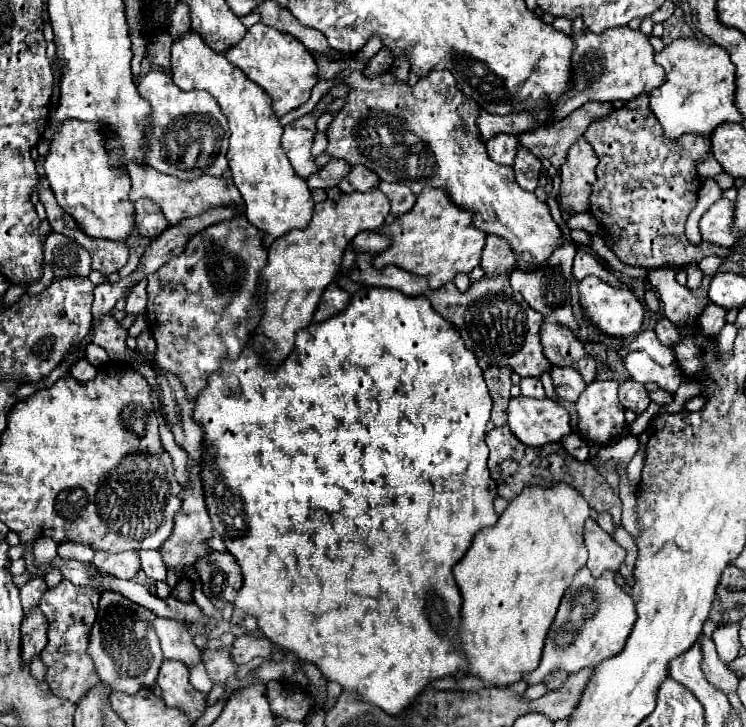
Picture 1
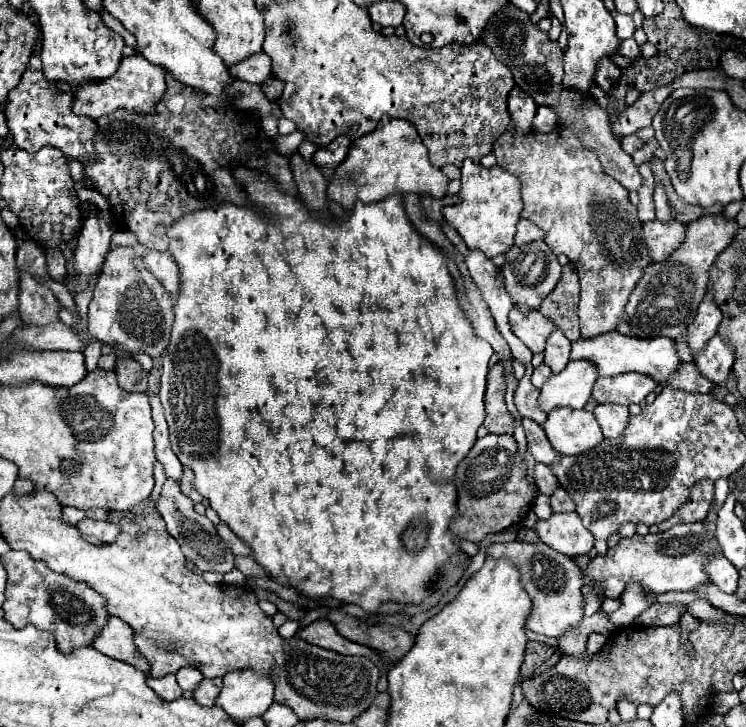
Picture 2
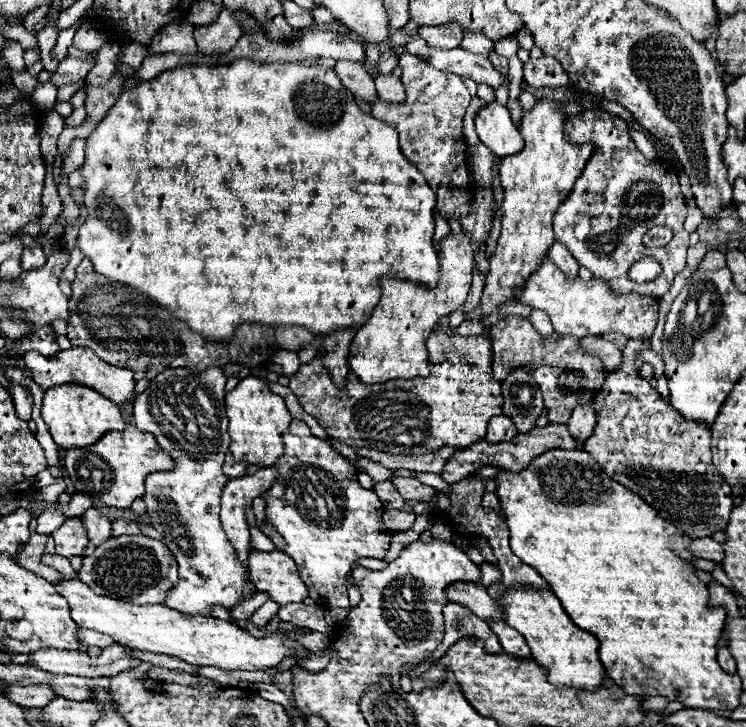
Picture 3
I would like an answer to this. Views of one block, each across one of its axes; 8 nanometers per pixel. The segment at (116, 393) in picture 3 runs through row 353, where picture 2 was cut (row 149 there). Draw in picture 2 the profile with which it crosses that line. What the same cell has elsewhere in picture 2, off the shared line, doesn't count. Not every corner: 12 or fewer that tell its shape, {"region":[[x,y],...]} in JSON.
{"region":[[34,52],[6,98],[18,148],[50,144],[96,156],[96,122],[72,112],[72,94],[44,80]]}

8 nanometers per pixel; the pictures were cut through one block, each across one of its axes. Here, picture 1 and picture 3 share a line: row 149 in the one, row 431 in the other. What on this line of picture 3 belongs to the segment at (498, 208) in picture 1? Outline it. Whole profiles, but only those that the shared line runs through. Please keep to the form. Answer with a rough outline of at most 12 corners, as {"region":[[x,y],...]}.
{"region":[[492,336],[426,340],[432,374],[290,390],[334,440],[424,454],[484,440],[502,412]]}

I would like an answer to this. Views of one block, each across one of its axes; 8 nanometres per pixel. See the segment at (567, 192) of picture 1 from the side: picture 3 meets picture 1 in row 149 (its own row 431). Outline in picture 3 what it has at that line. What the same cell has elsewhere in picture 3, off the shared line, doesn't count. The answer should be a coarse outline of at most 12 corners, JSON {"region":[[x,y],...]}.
{"region":[[594,402],[572,410],[568,428],[584,444],[596,426]]}

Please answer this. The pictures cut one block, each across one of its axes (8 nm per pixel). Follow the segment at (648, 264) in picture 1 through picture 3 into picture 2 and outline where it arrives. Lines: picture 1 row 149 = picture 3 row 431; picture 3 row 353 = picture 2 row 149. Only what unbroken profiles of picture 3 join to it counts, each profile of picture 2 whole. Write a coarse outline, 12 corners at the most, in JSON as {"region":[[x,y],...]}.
{"region":[[636,134],[622,139],[622,148],[629,155],[642,148],[642,142]]}

